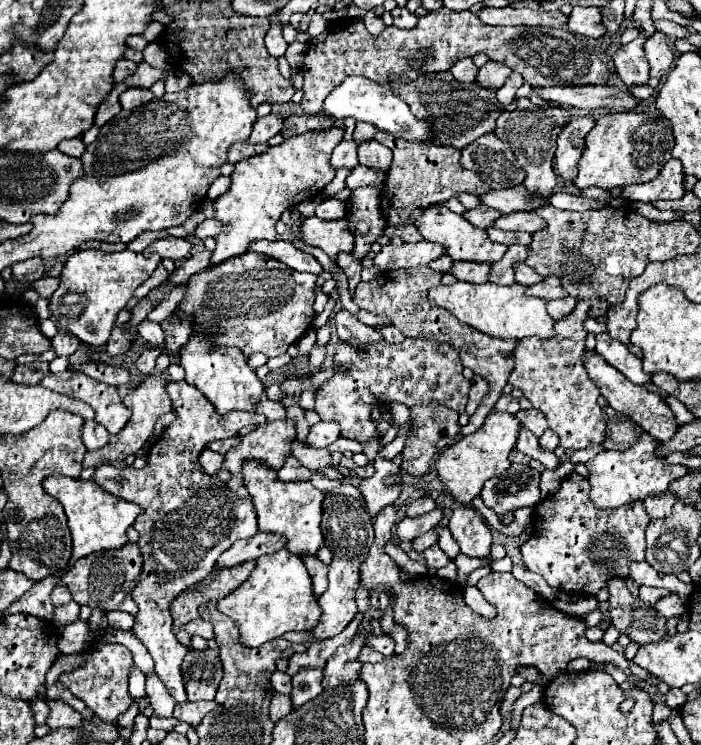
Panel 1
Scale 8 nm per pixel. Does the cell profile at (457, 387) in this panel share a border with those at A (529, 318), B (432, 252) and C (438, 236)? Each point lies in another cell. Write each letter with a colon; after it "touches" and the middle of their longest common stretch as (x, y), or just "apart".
A: apart
B: apart
C: apart

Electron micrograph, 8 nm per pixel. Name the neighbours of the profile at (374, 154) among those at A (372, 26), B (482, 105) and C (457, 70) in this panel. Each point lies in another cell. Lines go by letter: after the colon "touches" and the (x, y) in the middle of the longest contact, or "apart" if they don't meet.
A: apart
B: apart
C: apart

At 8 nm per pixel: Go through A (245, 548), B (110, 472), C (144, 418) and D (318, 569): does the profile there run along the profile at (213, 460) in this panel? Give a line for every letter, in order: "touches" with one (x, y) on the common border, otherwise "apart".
A: apart
B: touches (204, 471)
C: apart
D: apart

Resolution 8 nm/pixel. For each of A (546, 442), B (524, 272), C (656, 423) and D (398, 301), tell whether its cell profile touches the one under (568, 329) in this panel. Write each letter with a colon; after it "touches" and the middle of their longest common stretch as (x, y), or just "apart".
A: touches (556, 434)
B: apart
C: touches (588, 373)
D: touches (513, 362)

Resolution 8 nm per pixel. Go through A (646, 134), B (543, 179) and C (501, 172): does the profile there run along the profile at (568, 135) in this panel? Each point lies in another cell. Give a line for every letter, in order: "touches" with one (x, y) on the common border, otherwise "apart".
A: touches (582, 150)
B: touches (556, 137)
C: apart

